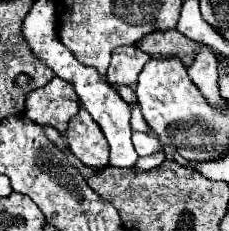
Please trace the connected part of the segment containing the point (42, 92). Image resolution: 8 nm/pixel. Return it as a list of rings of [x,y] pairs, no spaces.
[[[52,78],[44,88],[32,90],[26,96],[26,116],[38,124],[50,124],[60,132],[78,114],[78,108],[76,92],[60,78]]]

